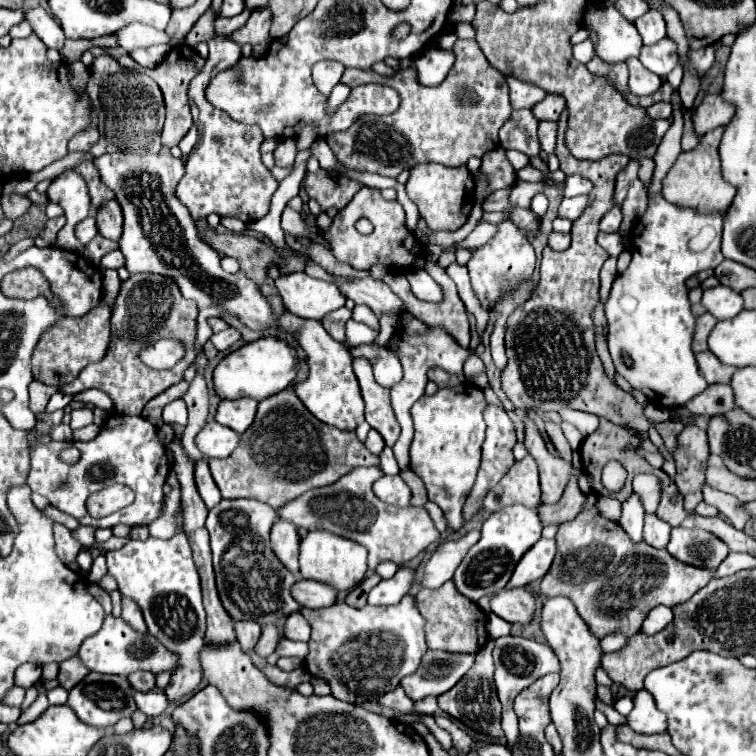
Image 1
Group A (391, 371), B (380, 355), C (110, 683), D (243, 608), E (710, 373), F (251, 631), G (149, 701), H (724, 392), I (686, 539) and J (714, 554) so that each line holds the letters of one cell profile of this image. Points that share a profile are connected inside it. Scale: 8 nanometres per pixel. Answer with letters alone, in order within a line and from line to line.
A B
C
D
E
F
G
H
I J

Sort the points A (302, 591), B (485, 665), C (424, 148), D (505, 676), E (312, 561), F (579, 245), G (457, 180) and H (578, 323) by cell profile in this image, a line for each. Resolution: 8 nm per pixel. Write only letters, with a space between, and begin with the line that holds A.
A
B
C
D
E
F H
G

